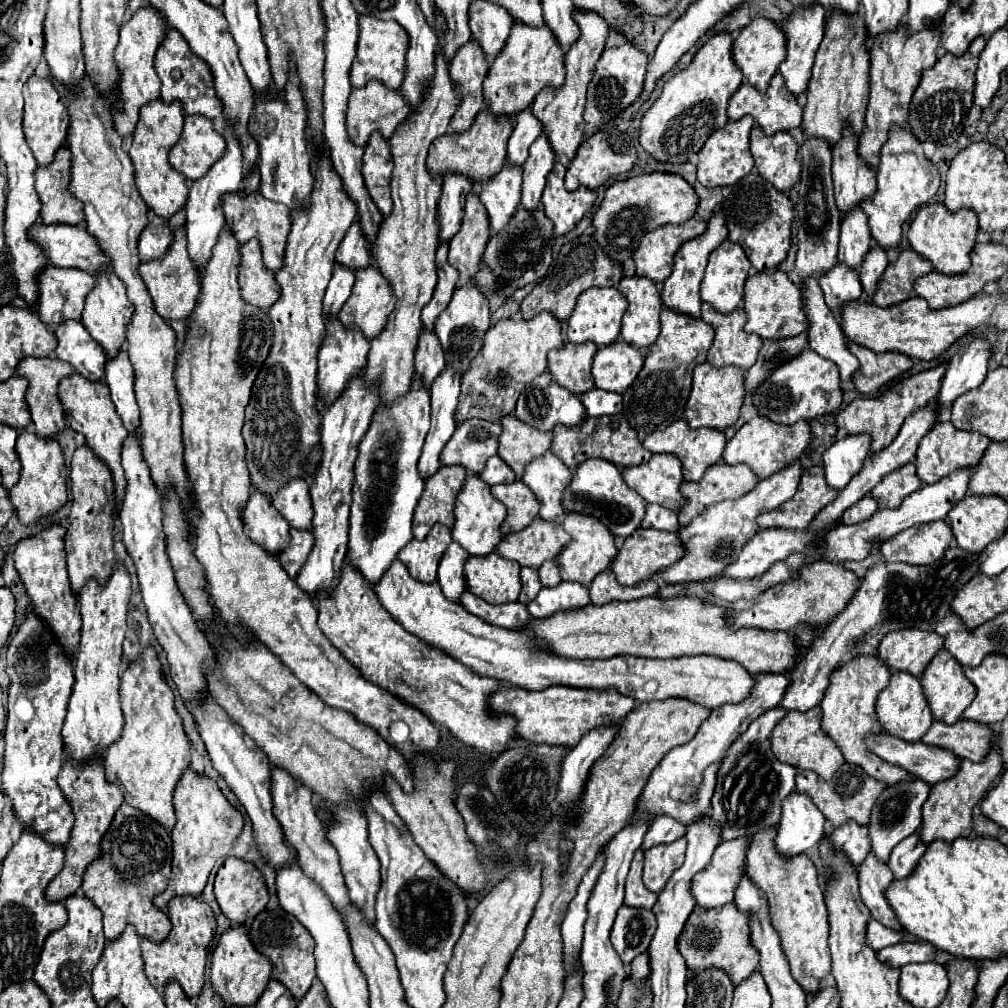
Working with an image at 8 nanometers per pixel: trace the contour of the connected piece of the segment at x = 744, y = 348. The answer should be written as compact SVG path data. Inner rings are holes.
M703 303L701 319L711 323L715 329L715 339L707 353L707 361L713 367L735 365L741 369L749 369L749 365L753 365L763 341L761 337L743 329L747 321L745 309L739 307L733 313L725 315L715 311L709 303Z

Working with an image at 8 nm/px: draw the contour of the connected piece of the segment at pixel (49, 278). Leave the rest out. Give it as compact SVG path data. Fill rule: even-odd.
M47 265L37 275L39 295L37 295L35 307L37 307L39 319L49 327L57 327L65 319L79 319L81 311L83 311L85 295L93 289L93 285L95 285L95 279L93 279L91 273L85 273L81 269L63 269L63 267Z

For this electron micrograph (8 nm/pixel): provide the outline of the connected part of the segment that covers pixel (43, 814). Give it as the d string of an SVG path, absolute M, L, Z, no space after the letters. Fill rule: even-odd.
M33 609L27 611L25 621L9 641L5 671L11 683L1 791L13 799L13 811L23 821L23 827L31 827L49 843L63 847L75 821L73 809L57 785L65 757L61 727L75 682L73 660Z

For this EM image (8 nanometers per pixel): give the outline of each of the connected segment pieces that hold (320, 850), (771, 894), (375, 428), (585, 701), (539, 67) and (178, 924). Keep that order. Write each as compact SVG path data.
M273 767L271 793L273 793L273 811L275 811L277 819L281 819L281 827L285 829L285 839L289 841L289 845L297 847L297 855L299 855L297 861L299 861L301 871L323 889L323 893L329 897L329 901L339 911L339 915L343 919L347 919L347 909L349 909L351 901L349 901L343 873L339 867L339 857L337 857L337 851L333 849L333 845L327 841L323 825L321 825L319 817L315 815L315 807L311 803L311 799L313 799L311 789L307 789L301 781L289 777L289 773L285 773L285 769Z
M769 829L769 833L757 833L757 837L753 837L747 849L747 877L767 897L769 919L773 929L779 933L781 947L791 967L793 979L803 987L809 997L813 997L819 991L821 979L831 973L825 897L819 887L817 869L813 861L807 855L797 855L793 859L781 857L773 845L773 837L775 829Z
M411 385L405 401L397 401L397 405L391 405L389 409L381 409L379 405L371 429L365 435L365 441L361 441L345 565L353 565L371 587L381 581L399 549L413 539L411 519L425 491L425 481L419 475L417 461L429 431L429 417L429 393L421 393L421 389L413 389Z
M503 685L493 699L489 699L491 711L495 715L509 713L517 717L519 739L531 743L547 743L547 745L565 745L573 747L581 741L581 737L593 729L617 725L633 707L635 699L621 695L617 689L571 689L565 685L553 685L541 691L517 689L513 685Z
M515 23L513 33L509 35L509 45L495 57L493 65L489 67L489 73L483 81L483 97L487 103L489 113L495 119L501 117L517 117L517 113L531 107L533 99L543 89L561 89L565 81L565 67L563 67L563 55L561 49L557 49L557 43L553 41L553 33L549 33L549 27L527 27L521 23Z
M193 895L173 897L167 905L167 913L169 913L169 919L173 925L169 937L161 943L141 939L145 973L153 987L161 989L169 979L175 979L189 997L195 997L195 995L199 995L199 991L203 987L203 975L205 975L205 965L207 965L207 947L213 939L215 917L213 917L211 907L203 899L193 897Z

